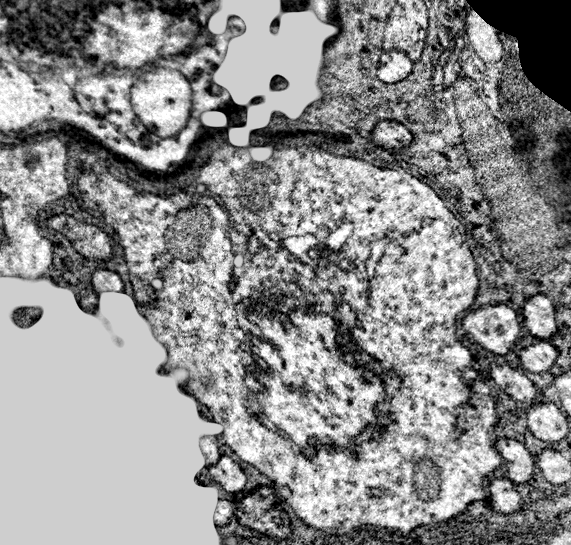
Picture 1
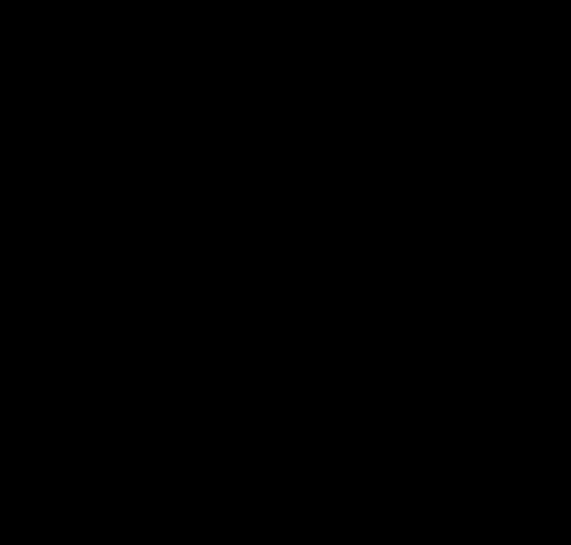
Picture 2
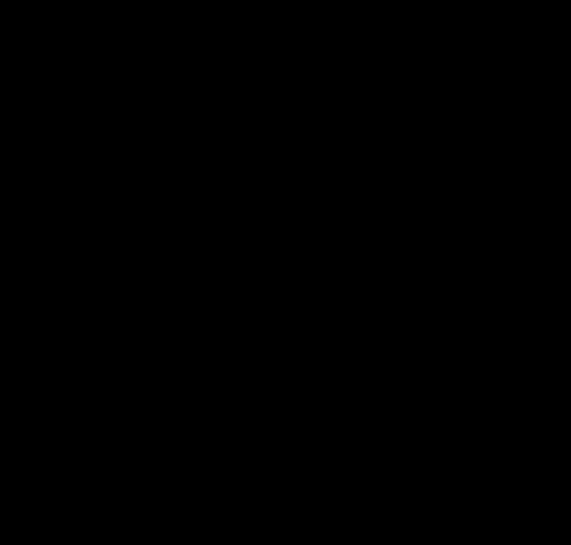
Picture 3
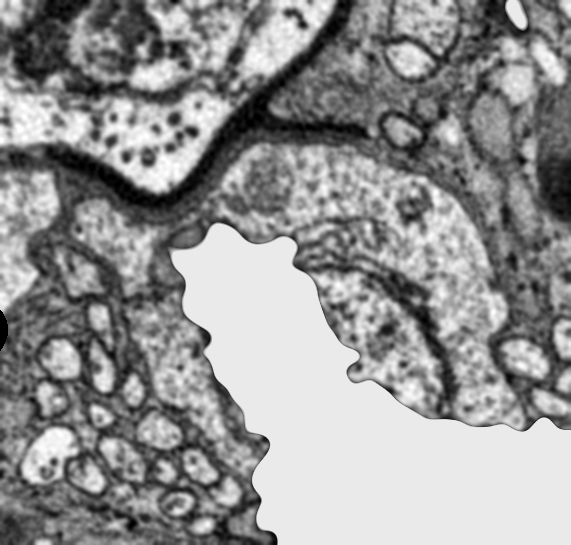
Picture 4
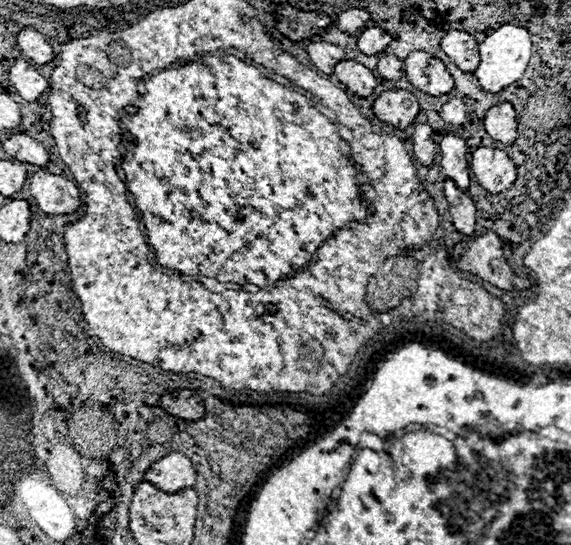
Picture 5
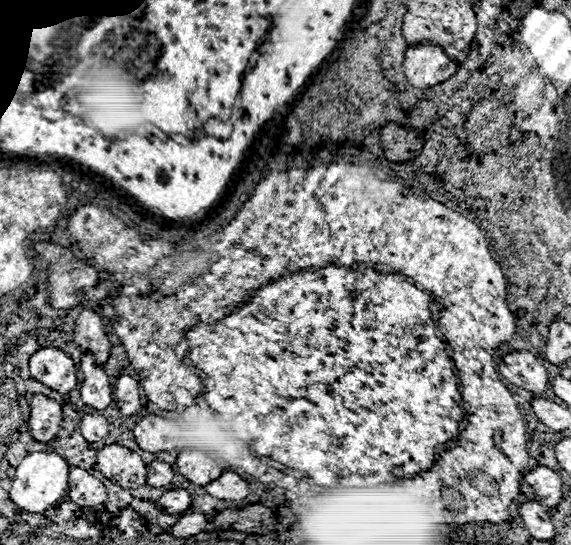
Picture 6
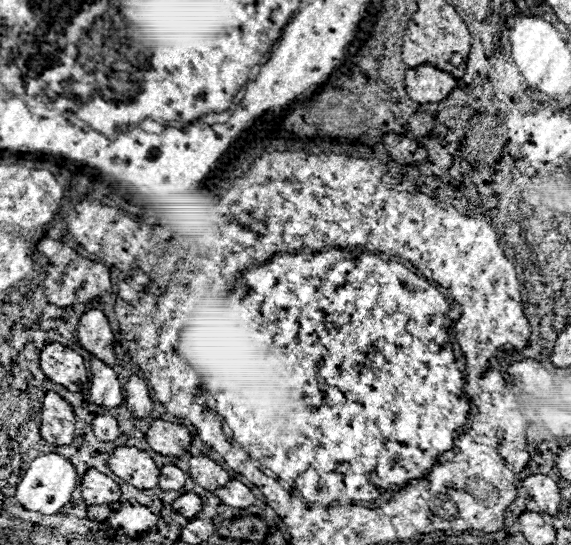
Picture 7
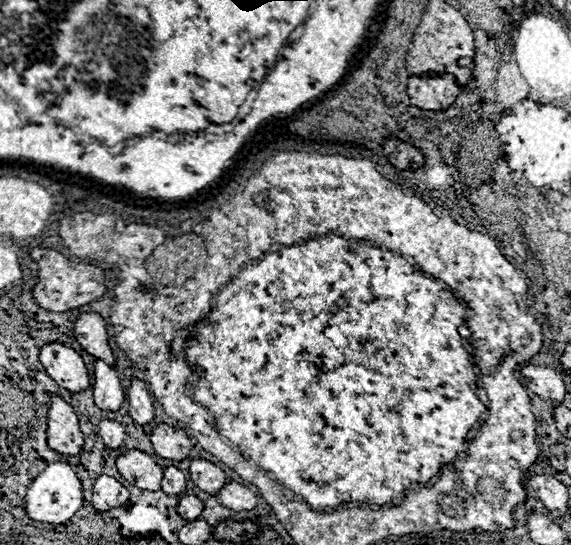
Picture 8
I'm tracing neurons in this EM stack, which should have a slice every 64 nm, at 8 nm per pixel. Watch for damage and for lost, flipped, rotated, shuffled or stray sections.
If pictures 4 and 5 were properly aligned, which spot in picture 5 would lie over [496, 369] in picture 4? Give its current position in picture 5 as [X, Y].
[88, 187]

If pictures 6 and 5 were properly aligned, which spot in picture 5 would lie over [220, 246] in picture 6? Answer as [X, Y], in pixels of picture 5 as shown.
[363, 313]

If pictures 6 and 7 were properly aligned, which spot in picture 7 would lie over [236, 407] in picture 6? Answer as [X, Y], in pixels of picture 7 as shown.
[239, 412]

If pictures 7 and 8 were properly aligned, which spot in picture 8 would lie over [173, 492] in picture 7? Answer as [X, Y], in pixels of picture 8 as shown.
[175, 492]

